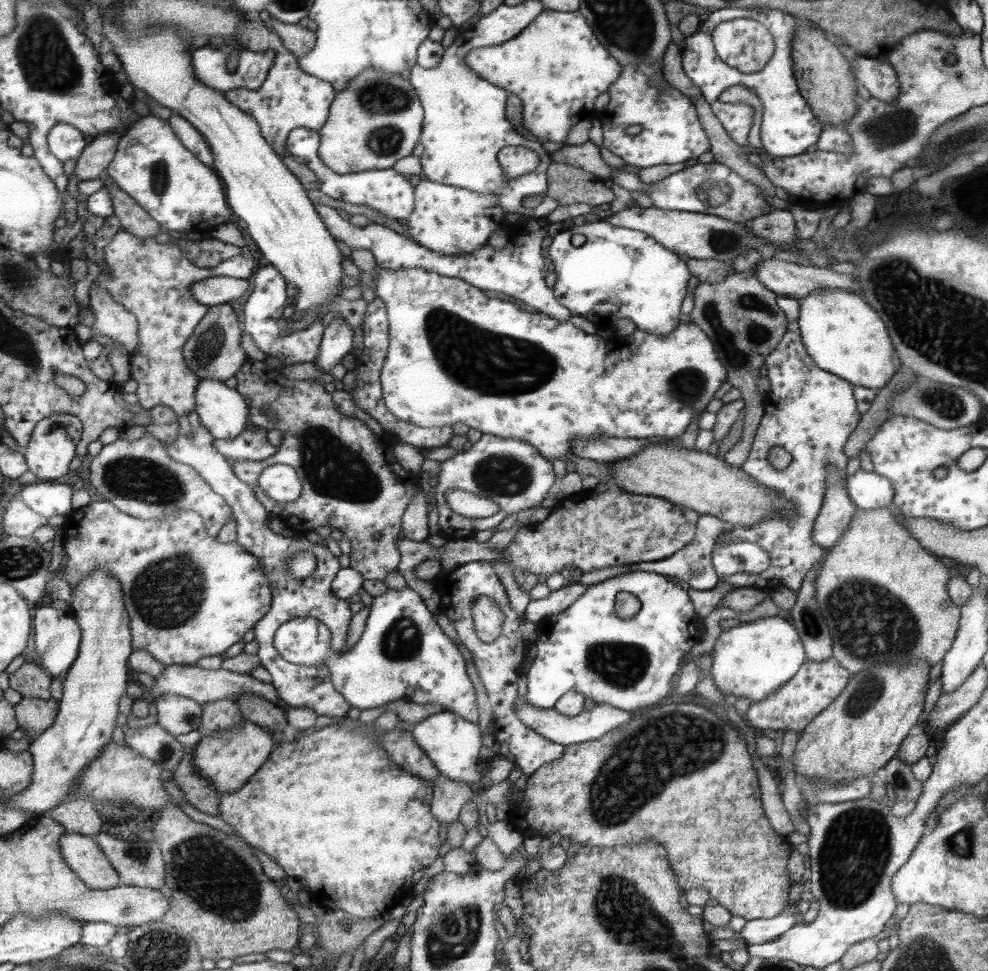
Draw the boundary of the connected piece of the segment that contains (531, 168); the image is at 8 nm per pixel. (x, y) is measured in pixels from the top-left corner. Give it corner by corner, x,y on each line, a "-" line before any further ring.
504,147
498,161
507,178
520,178
534,172
540,165
539,156
526,147

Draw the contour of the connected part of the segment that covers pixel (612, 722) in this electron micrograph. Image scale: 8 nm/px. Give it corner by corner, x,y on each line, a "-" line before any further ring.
524,697
520,698
520,702
516,702
516,715
519,716
520,721
526,727
535,730
540,736
566,747
600,739
608,731
618,728
618,724
626,724
628,720
632,720
630,712
608,705
596,705
590,711
584,710
583,713
578,714
576,717
566,717
555,709
536,708
536,706
529,704

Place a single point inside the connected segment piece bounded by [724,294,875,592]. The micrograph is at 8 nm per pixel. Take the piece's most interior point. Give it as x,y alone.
811,413

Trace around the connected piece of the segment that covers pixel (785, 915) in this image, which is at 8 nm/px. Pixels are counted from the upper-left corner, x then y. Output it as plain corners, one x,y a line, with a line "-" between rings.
803,899
796,903
789,902
787,908
778,917
749,920
741,930
740,936
744,938
748,945
775,941
794,925
798,924
796,915
799,912
804,915
809,908
810,902

